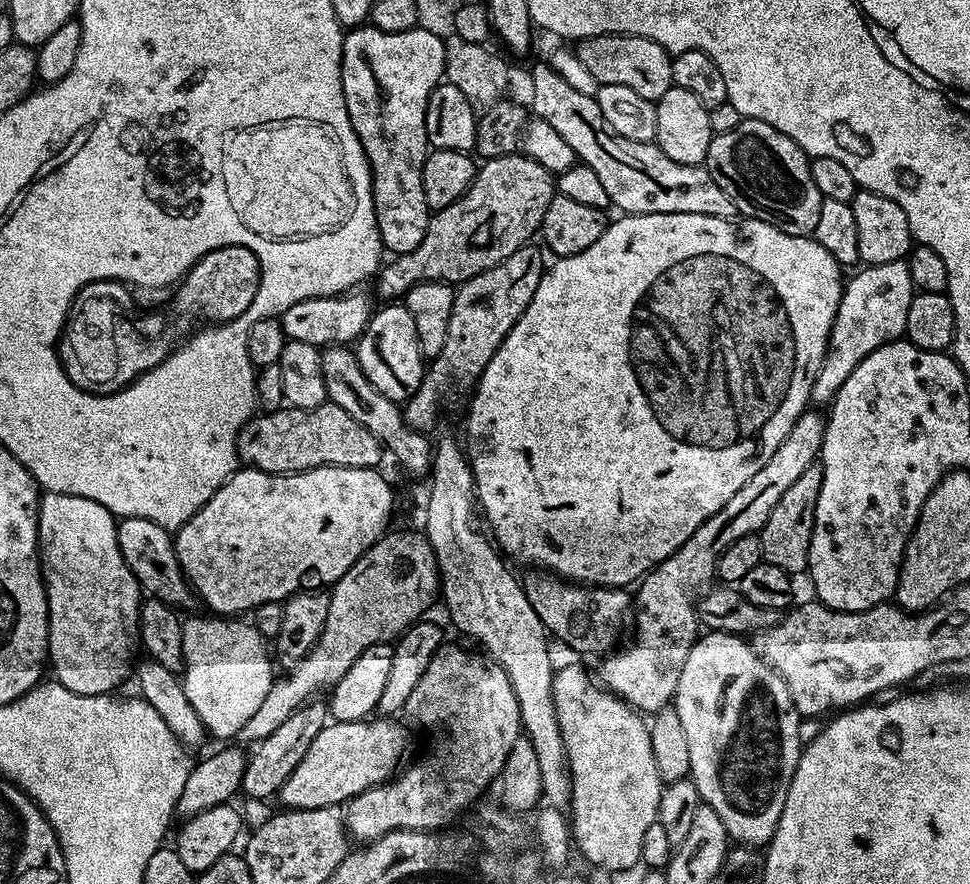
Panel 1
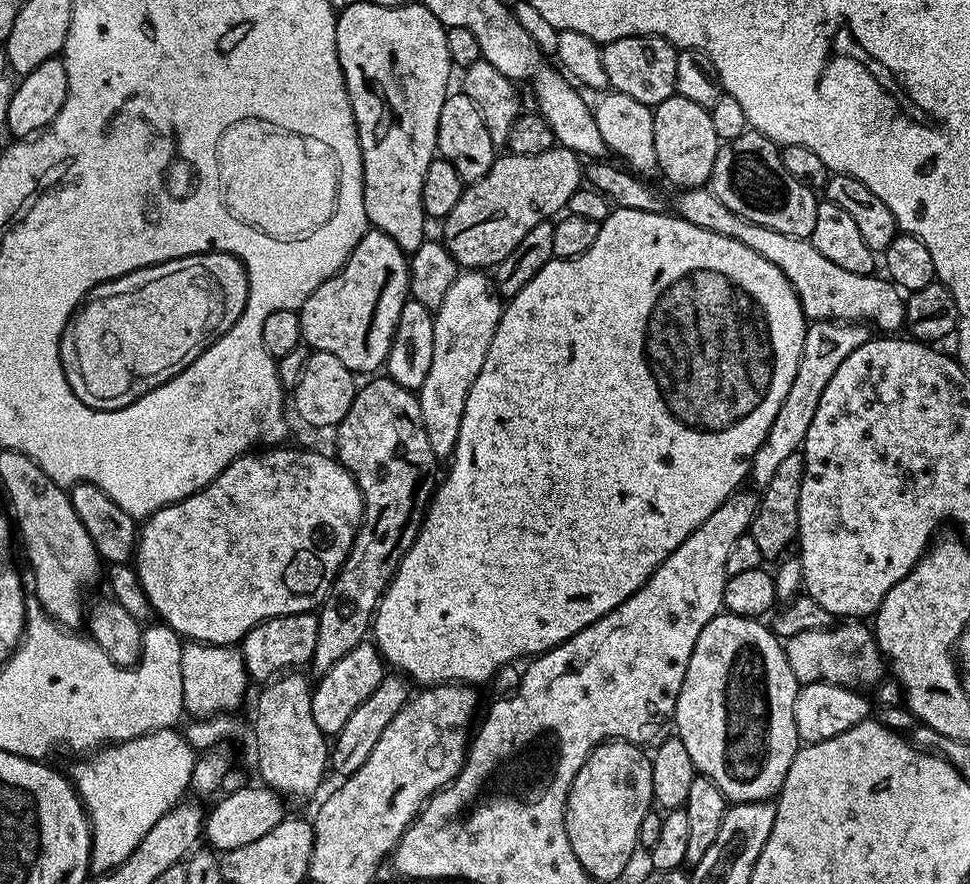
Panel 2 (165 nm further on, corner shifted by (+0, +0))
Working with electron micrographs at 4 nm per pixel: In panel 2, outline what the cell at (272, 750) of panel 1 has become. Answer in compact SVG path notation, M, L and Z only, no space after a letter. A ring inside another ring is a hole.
M384 374L369 380L372 380L369 384L361 383L357 387L354 402L350 402L350 410L346 410L346 418L342 418L342 422L334 429L335 459L339 460L340 465L354 478L358 490L364 496L364 509L348 557L333 578L328 597L316 612L318 638L314 642L314 654L310 661L310 668L313 668L316 674L326 673L348 651L354 650L366 640L370 632L370 621L376 614L376 606L384 595L384 589L392 581L392 575L396 573L401 558L416 541L420 521L428 510L428 501L432 499L434 485L438 480L438 457L434 450L430 450L430 441L426 438L426 430L422 426L419 395L413 389L398 386L398 382L389 380Z

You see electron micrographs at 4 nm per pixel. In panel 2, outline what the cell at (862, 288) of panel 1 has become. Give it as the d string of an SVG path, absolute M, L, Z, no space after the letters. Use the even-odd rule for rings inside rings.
M818 320L809 323L802 342L802 358L798 362L798 374L794 378L794 386L790 386L786 394L786 402L778 410L774 418L774 426L770 426L770 434L766 434L766 442L758 446L758 454L752 459L751 483L756 483L762 490L774 478L778 465L790 454L801 451L806 438L806 430L810 430L810 422L814 422L814 410L818 410L818 402L822 398L822 390L826 390L826 382L834 378L834 370L858 350L870 338L870 328L864 322L847 320Z

